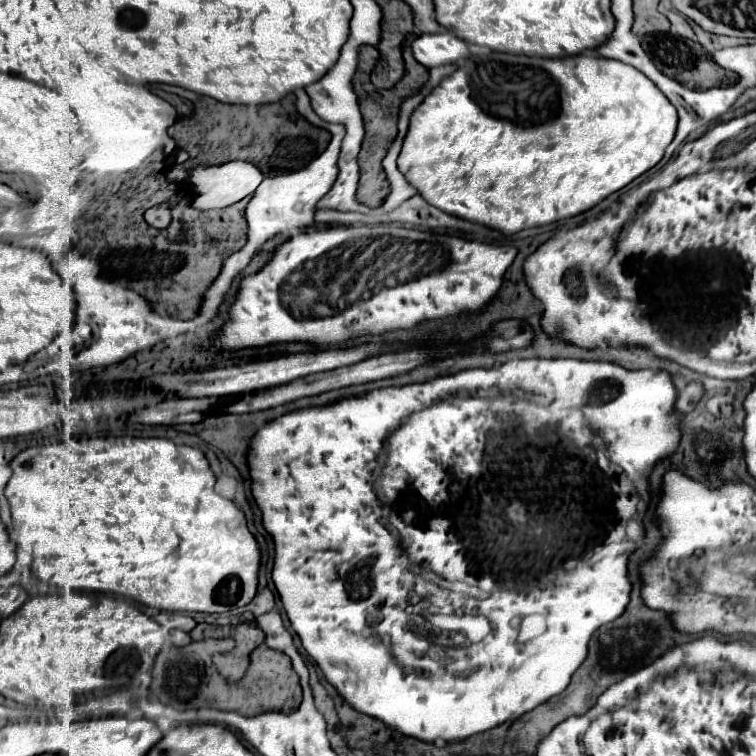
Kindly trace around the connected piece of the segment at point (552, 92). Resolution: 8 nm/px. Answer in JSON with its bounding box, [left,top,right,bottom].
[397,52,677,234]

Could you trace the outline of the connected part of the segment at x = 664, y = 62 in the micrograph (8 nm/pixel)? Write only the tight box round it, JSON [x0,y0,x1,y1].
[641,32,737,90]

